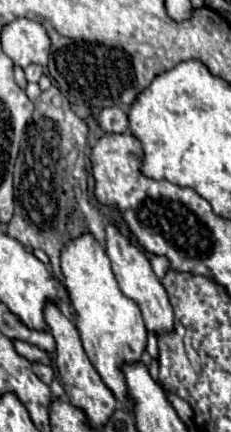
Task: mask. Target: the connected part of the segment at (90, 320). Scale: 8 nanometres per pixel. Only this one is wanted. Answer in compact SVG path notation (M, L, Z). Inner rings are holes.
M82 232L80 236L68 240L60 252L60 260L64 288L68 290L72 316L80 332L82 346L104 384L118 400L126 404L126 410L132 412L130 400L126 396L122 364L138 362L142 350L146 348L146 326L142 322L140 308L134 300L128 300L128 296L120 292L110 268L110 258L90 232Z

